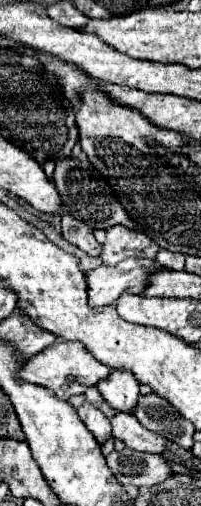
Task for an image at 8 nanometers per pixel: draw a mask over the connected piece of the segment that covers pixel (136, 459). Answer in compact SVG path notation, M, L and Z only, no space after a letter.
M128 447L122 451L112 451L106 461L120 485L154 487L172 475L172 469L162 455L142 453Z

